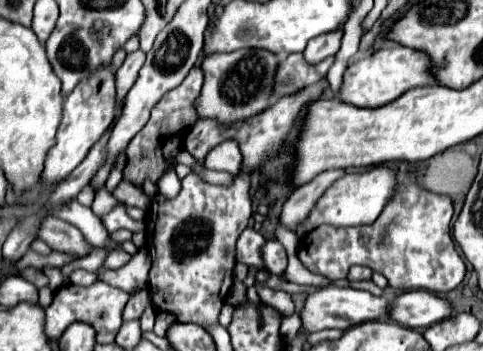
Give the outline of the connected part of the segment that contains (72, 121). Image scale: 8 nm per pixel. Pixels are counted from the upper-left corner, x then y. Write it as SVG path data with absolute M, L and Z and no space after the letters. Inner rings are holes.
M106 66L106 68L98 70L96 74L92 74L88 80L82 80L72 90L72 94L66 98L62 122L60 122L58 132L56 132L56 144L48 152L46 168L44 168L42 178L40 178L40 184L46 190L52 190L64 178L68 178L68 174L86 158L86 154L94 146L94 142L98 142L98 138L114 122L114 108L116 108L114 96L116 96L114 72L110 70L110 66Z

